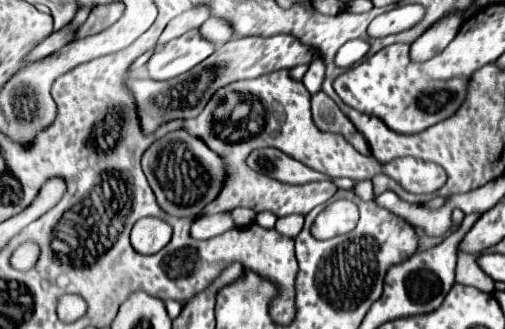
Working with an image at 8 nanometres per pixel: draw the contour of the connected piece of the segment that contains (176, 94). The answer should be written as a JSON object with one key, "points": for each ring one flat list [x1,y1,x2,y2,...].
{"points":[[291,35,245,37,241,39,237,53,239,57,235,57,235,39,231,39,225,45,221,45,213,55,209,55,205,63,199,63,197,67,193,67,193,71,187,71,177,79,169,79,165,83,153,79,129,79,127,85,137,99,143,131,145,133,155,131,161,123,169,119,197,117,207,105,207,101,213,97,213,93,229,83,235,83,239,79,255,79,277,69,293,69,297,65,309,65,317,57,317,53,311,47,305,47,297,37]]}

